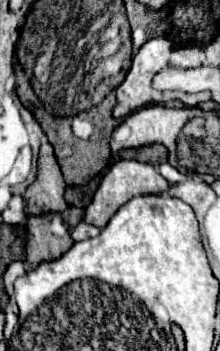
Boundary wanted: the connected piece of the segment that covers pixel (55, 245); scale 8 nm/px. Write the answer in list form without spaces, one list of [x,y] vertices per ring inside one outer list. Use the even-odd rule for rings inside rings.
[[[46,215],[28,217],[26,223],[26,265],[32,269],[36,265],[40,265],[42,261],[52,261],[58,259],[60,255],[64,255],[70,245],[74,243],[70,237],[56,237],[50,233],[48,229],[48,219]]]

